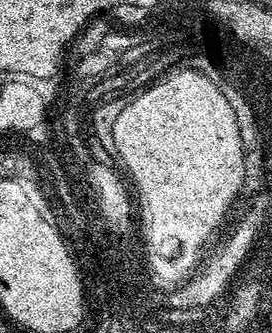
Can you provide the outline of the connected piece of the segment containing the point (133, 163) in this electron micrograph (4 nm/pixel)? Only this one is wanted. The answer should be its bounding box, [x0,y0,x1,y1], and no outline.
[113,70,246,277]

